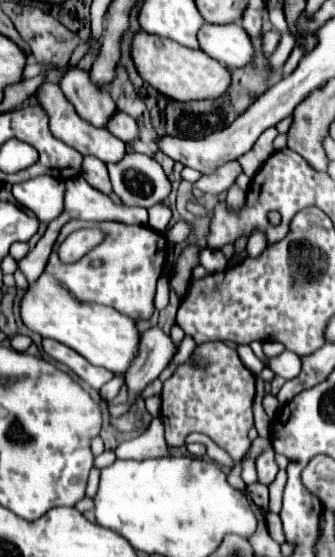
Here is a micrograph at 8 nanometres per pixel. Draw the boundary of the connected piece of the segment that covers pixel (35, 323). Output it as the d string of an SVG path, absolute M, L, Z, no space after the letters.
M44 272L34 284L28 284L26 294L20 300L20 316L28 330L40 334L42 338L58 340L78 354L82 354L90 364L102 366L110 372L126 372L138 348L136 324L114 308L102 304L88 304L76 300L52 274Z

